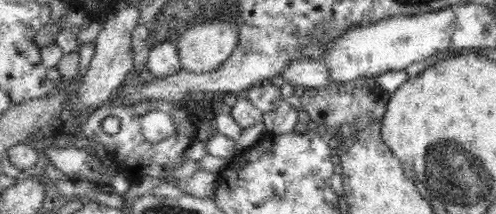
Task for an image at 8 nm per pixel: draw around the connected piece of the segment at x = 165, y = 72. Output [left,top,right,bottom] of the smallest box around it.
[145,41,182,80]

